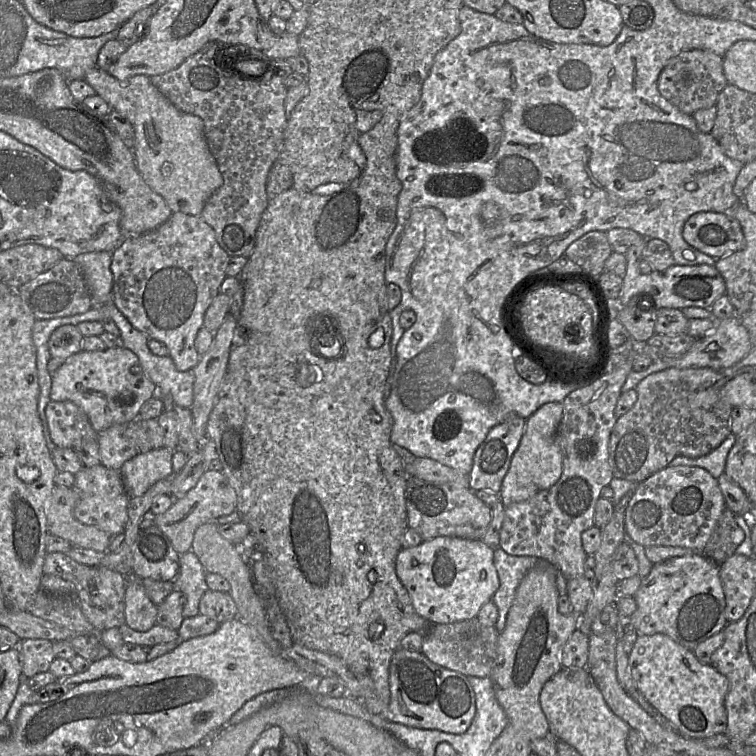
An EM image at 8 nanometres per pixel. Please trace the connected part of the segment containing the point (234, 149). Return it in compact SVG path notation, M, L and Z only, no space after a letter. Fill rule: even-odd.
M210 42L176 69L152 76L150 80L180 111L203 120L205 138L222 174L223 184L208 199L200 216L213 228L217 242L230 257L249 258L268 204L268 173L280 153L287 126L285 80L293 70L285 60L273 59L254 48L247 49L250 50L247 55L236 58L260 59L270 68L274 66L271 71L260 78L244 78L235 65L230 64L231 60L224 57L222 48L216 42Z

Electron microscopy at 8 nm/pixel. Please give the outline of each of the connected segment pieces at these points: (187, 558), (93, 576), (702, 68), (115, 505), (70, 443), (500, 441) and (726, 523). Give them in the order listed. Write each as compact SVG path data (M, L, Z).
M192 551L179 555L179 565L179 575L173 586L186 596L182 611L184 618L193 617L199 614L199 602L209 589L205 580L207 572Z
M46 553L42 567L43 574L58 576L68 580L75 587L75 596L85 618L98 631L119 628L125 623L125 590L127 576L102 565L89 566L80 564L65 553Z
M700 49L684 51L671 58L662 69L657 83L660 94L690 116L697 110L715 107L719 93L727 84L723 57Z
M102 464L83 467L75 474L73 489L77 494L74 517L80 523L95 526L111 537L124 533L131 498L126 493L119 471L106 468Z
M50 401L45 415L50 437L59 448L73 448L83 439L98 439L87 415L71 401Z
M509 416L494 426L479 445L468 473L469 487L499 492L513 454L524 434L526 419Z
M725 508L702 554L715 563L721 564L736 553L745 538L745 531L740 526L740 517Z

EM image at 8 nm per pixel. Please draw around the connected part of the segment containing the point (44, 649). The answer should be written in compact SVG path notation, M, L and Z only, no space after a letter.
M23 639L19 643L19 649L22 674L28 678L49 671L50 664L56 657L53 642L46 639Z

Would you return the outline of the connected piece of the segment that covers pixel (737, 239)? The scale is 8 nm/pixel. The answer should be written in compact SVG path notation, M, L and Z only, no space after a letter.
M700 212L690 216L683 226L682 236L691 247L715 259L745 246L739 222L726 213Z

